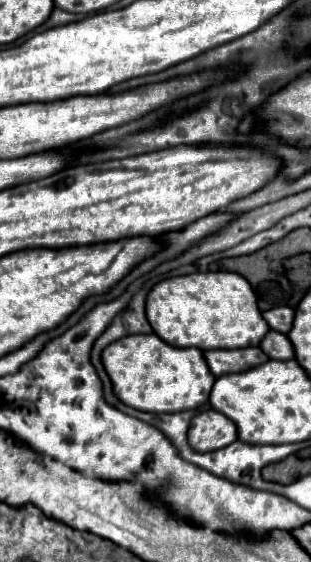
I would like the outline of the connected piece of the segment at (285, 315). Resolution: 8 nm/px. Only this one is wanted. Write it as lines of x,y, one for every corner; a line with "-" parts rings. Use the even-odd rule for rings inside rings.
277,306
277,308
271,308
271,310
263,312
263,318
271,326
271,330
273,328
291,328
295,312
289,306

